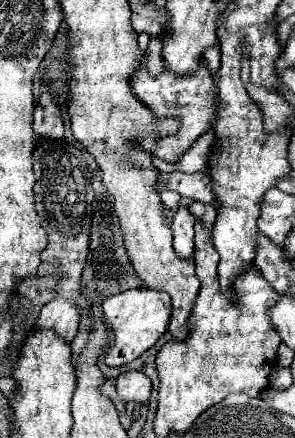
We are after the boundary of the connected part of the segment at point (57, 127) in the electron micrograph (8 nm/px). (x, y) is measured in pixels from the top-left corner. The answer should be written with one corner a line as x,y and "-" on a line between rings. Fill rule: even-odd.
44,87
38,99
38,105
34,109
34,133
38,137
52,137
52,139
60,139
64,135
60,109
52,99
52,93
48,91
48,87

